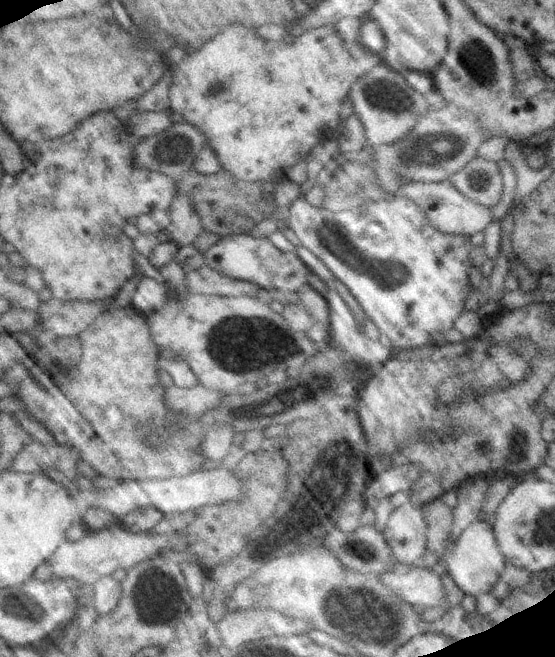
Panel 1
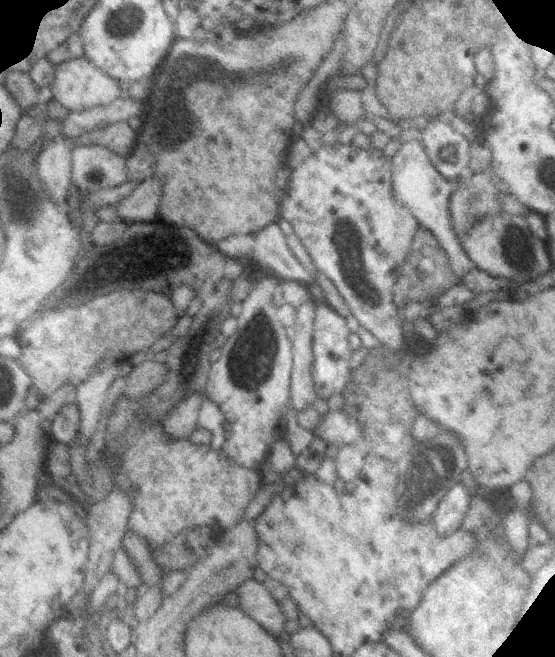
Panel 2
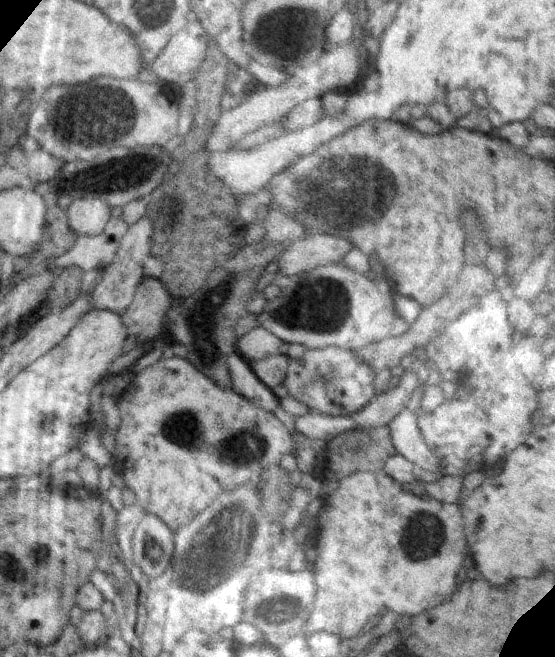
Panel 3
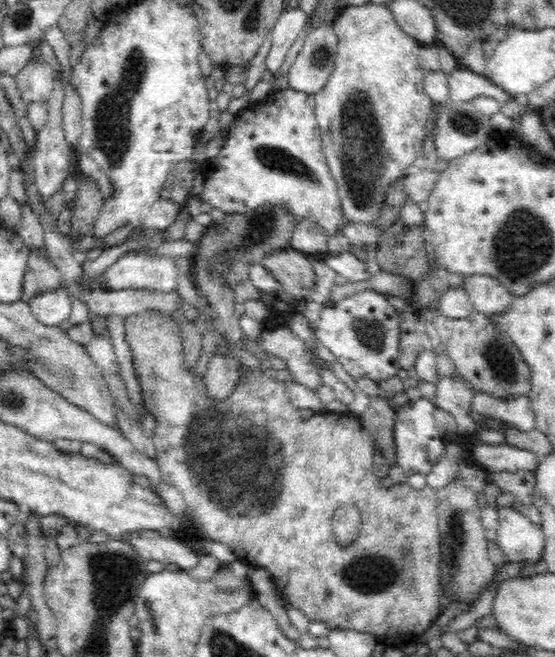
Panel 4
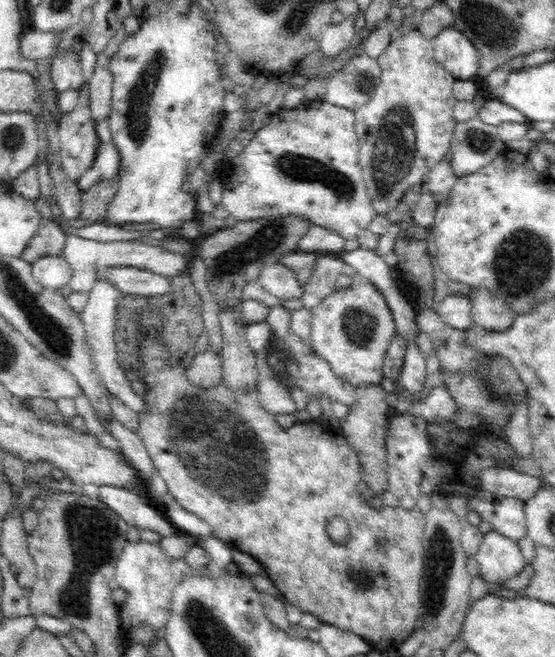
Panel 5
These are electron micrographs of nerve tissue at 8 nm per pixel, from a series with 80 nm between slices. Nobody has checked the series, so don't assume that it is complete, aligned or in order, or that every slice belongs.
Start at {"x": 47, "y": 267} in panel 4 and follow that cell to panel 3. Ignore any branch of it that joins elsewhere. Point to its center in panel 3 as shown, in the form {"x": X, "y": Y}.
{"x": 57, "y": 237}

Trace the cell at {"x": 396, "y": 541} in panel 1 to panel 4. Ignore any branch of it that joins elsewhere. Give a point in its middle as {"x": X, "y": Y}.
{"x": 50, "y": 308}

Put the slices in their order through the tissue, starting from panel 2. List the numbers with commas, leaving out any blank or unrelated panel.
2, 1, 3, 5, 4

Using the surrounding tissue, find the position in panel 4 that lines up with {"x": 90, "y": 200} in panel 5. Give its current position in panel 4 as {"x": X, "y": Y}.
{"x": 70, "y": 228}

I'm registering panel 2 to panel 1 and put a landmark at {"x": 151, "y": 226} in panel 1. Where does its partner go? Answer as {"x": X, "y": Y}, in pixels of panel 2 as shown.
{"x": 347, "y": 470}

